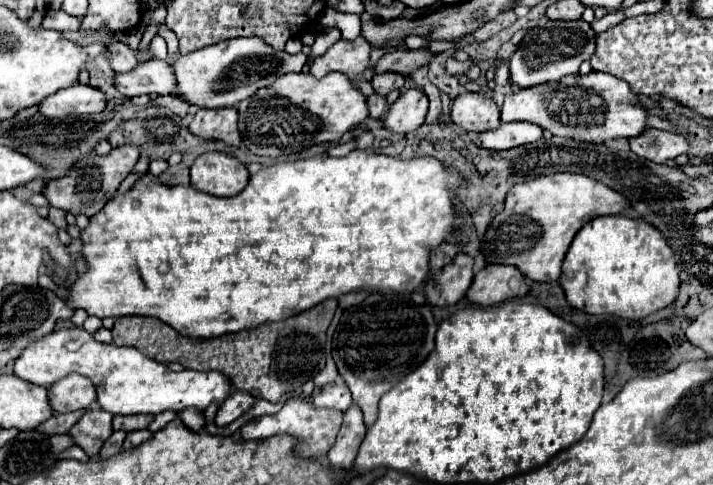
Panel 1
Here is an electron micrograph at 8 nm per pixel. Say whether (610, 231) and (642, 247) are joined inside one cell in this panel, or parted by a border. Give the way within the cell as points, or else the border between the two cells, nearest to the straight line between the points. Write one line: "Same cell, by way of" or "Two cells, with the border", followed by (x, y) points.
Same cell, by way of (638, 258)

